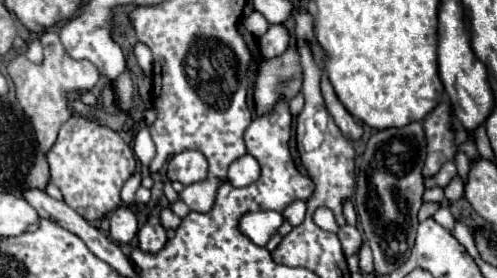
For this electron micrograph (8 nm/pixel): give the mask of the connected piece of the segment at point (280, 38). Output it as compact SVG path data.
M281 24L269 26L269 30L259 38L259 54L263 60L277 58L287 50L287 44L289 44L287 28Z

